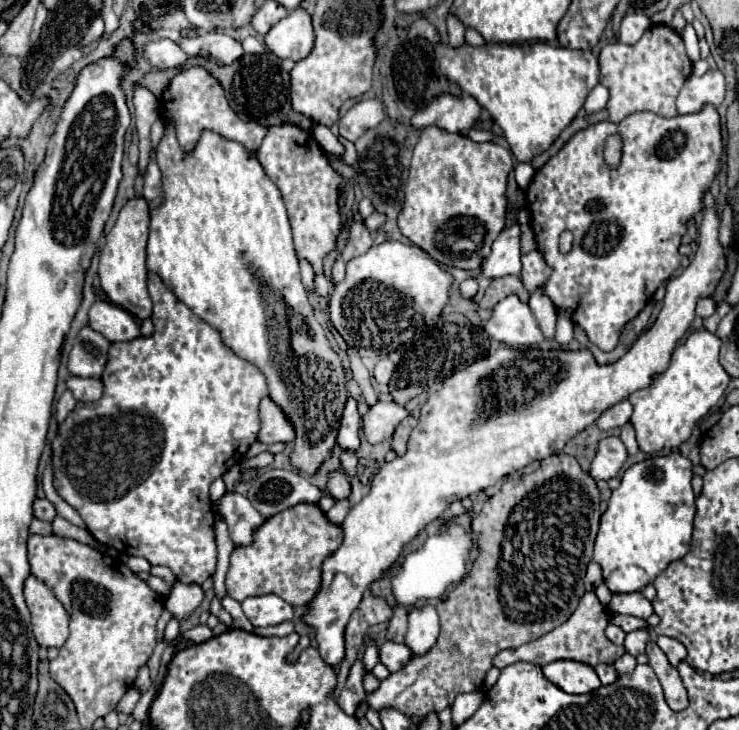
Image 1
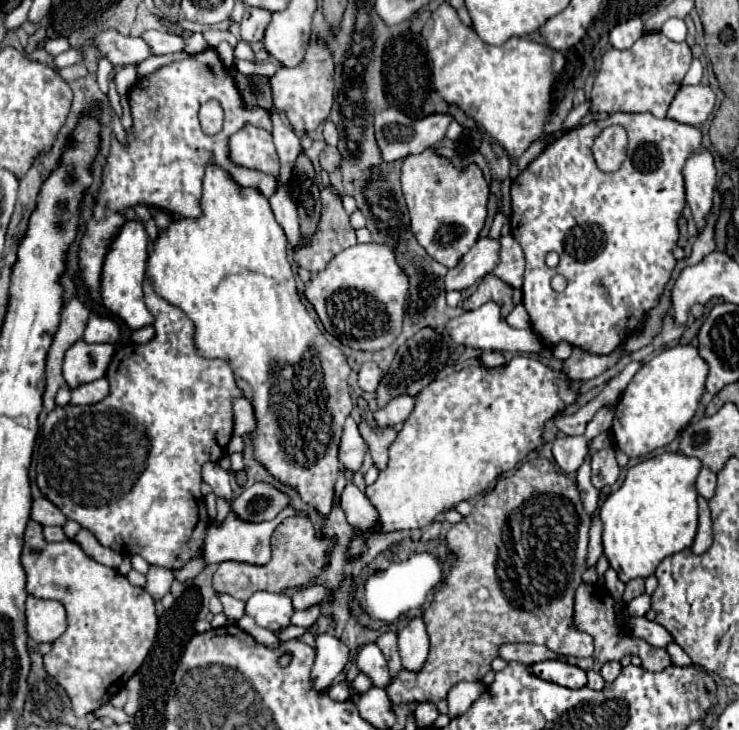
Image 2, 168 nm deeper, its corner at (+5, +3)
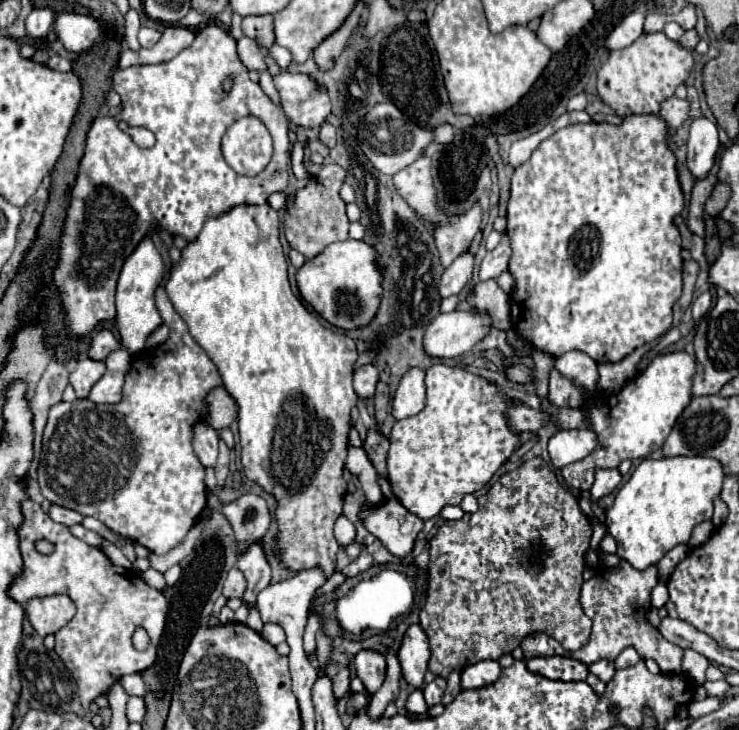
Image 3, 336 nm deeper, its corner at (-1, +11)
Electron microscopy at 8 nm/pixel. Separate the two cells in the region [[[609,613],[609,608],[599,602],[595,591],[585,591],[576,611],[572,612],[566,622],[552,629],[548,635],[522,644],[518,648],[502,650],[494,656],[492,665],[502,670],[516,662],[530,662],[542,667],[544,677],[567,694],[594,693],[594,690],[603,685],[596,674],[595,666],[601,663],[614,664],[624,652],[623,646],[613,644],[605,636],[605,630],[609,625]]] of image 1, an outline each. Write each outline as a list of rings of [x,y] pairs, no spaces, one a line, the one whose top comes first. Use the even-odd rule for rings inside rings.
[[[585,591],[585,594],[580,598],[576,611],[572,612],[566,622],[552,629],[548,635],[522,644],[518,648],[502,650],[494,656],[492,665],[502,670],[505,666],[510,666],[516,662],[530,662],[530,664],[537,664],[540,667],[556,662],[556,660],[576,660],[592,667],[601,663],[614,664],[622,656],[624,649],[623,646],[610,642],[605,636],[605,630],[609,625],[609,613],[609,608],[604,607],[599,602],[595,591]]]
[[[556,660],[542,667],[544,677],[567,694],[588,694],[602,687],[595,667],[576,660]]]

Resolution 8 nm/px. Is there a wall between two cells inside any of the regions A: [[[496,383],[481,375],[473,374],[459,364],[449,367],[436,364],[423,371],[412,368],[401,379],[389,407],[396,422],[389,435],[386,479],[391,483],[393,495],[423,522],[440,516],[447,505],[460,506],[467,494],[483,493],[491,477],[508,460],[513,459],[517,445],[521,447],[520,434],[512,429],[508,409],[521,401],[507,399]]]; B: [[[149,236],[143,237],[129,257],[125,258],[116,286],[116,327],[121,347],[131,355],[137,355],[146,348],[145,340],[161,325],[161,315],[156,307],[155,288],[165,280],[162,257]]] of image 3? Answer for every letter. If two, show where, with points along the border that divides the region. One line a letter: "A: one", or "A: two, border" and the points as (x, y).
A: two, border (425, 371), (423, 377), (425, 388), (424, 406), (416, 414), (400, 418), (396, 421)
B: one

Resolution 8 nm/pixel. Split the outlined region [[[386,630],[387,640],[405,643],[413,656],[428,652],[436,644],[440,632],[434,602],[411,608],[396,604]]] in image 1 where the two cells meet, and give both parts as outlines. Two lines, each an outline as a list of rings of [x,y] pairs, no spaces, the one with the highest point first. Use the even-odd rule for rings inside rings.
[[[434,602],[409,608],[404,643],[413,656],[428,652],[436,644],[439,632],[440,620]]]
[[[396,604],[393,608],[393,614],[391,615],[387,626],[387,640],[393,640],[393,642],[404,643],[405,634],[407,632],[407,620],[408,620],[409,608],[400,604]]]

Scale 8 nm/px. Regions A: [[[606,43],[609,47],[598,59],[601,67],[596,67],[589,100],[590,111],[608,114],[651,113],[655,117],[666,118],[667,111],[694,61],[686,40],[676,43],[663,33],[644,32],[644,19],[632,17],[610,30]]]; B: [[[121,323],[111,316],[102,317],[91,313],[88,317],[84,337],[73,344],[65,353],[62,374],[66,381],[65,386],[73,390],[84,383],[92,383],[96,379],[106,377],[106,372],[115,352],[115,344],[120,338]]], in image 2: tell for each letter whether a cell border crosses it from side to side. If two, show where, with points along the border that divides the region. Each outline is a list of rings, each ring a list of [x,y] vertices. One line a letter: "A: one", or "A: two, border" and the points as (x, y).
A: two, border (644, 32), (628, 48), (619, 49), (611, 45), (609, 46)
B: two, border (82, 340), (98, 343), (113, 345)

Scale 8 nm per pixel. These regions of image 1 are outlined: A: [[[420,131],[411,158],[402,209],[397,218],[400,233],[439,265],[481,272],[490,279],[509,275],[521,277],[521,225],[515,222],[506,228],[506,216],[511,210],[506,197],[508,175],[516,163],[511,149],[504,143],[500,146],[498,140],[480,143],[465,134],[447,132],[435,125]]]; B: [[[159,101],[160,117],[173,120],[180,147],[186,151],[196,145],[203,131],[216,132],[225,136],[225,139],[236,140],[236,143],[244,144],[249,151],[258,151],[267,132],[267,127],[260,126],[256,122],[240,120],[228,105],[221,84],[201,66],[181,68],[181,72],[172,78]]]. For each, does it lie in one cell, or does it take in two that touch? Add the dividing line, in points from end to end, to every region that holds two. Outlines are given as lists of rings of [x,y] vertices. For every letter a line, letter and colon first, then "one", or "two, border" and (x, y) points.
A: two, border (506, 228), (493, 240), (491, 249), (481, 264), (480, 271)
B: one

